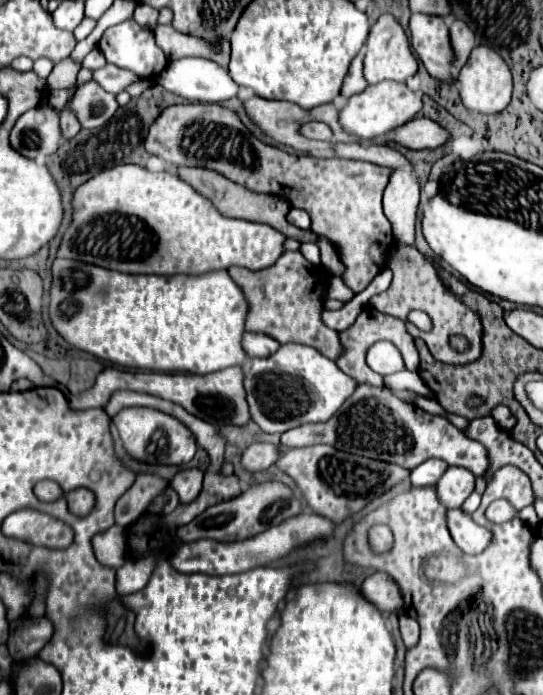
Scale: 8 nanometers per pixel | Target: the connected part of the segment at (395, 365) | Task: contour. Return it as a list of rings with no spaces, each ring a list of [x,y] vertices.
[[[382,340],[382,342],[376,342],[374,346],[370,346],[370,350],[366,354],[366,364],[372,370],[376,370],[380,376],[388,376],[388,374],[406,370],[400,352],[388,340]]]

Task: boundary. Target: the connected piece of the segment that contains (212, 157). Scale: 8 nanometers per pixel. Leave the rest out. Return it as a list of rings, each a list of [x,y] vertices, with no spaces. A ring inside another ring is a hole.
[[[180,104],[166,108],[150,126],[146,150],[172,166],[208,168],[252,192],[282,196],[292,208],[306,210],[312,218],[310,230],[336,246],[346,266],[342,280],[354,294],[362,292],[384,268],[384,260],[396,244],[392,226],[382,212],[382,192],[390,176],[388,168],[346,158],[294,156],[266,146],[244,128],[232,110],[218,104]]]

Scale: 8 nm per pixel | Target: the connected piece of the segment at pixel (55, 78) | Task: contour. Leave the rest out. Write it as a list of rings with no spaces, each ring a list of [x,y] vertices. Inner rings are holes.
[[[70,58],[58,62],[52,70],[52,74],[48,76],[46,80],[46,88],[52,92],[52,90],[58,90],[58,88],[68,88],[76,82],[76,74],[80,70],[80,64],[74,64]]]

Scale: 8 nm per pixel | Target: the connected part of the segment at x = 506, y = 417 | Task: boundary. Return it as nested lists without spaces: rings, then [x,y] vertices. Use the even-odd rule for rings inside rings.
[[[496,406],[492,408],[492,418],[504,428],[504,430],[510,430],[512,428],[512,412],[508,406]]]

